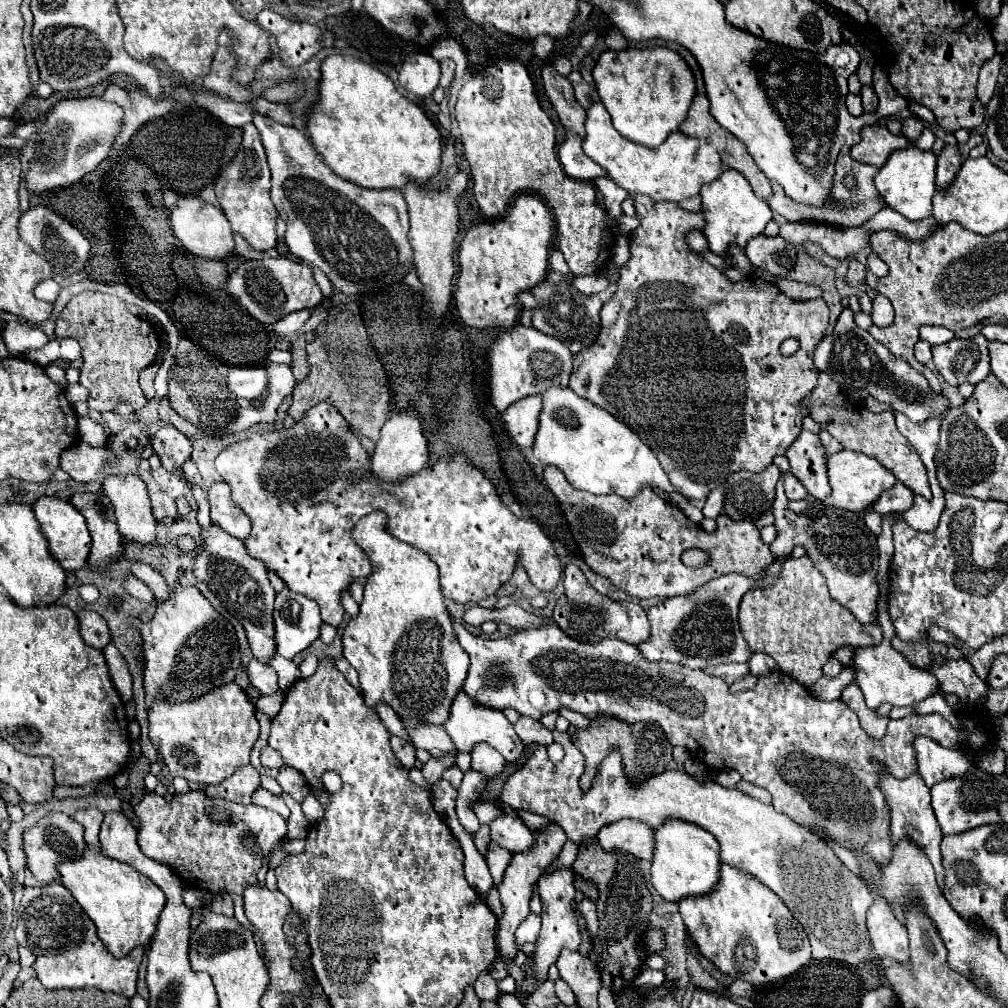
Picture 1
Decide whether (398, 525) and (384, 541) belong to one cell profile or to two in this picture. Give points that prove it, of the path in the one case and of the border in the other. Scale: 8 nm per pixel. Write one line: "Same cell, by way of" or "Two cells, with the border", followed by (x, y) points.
Two cells, with the border (374, 512), (384, 511), (384, 514), (387, 516), (387, 529), (390, 531), (390, 534), (416, 548)

